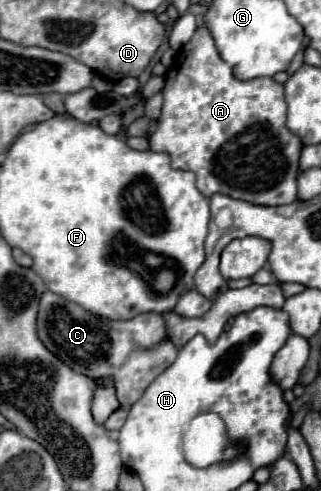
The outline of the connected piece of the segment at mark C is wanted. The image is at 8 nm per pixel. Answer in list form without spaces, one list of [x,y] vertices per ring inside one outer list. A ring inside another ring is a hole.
[[[45,292],[39,302],[37,336],[61,362],[71,366],[77,374],[85,374],[95,382],[111,378],[121,408],[131,408],[143,390],[175,360],[177,348],[167,338],[163,316],[155,312],[139,314],[131,320],[115,322],[99,318],[81,306],[67,302],[59,294]]]

